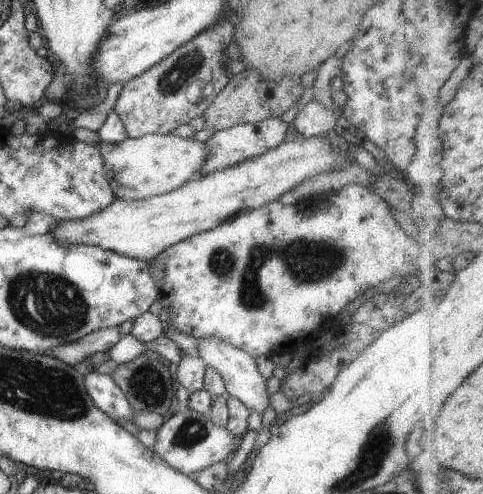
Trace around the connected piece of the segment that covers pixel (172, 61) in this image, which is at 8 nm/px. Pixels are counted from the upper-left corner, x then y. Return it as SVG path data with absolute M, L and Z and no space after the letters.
M232 15L225 17L198 32L185 44L174 48L169 56L123 84L114 102L114 111L129 138L164 135L203 114L230 79L229 73L225 72L228 58L223 56L223 50L232 40L231 18Z

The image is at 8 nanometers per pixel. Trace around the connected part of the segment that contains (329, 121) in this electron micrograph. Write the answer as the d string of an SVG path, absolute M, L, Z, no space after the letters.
M315 100L302 106L296 112L289 130L293 128L301 137L313 137L333 130L338 112L331 112Z

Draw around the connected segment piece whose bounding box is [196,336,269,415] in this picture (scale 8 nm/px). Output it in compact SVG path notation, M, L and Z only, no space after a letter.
M208 336L197 342L196 354L207 367L214 368L215 372L219 373L226 390L225 393L229 397L239 400L250 412L256 412L260 415L265 412L265 408L269 406L269 397L265 391L265 379L255 366L255 359L252 356L249 356L244 350L235 348L223 339L217 339L213 336Z

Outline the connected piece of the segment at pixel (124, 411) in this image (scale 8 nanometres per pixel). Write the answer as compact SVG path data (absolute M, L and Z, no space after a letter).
M91 371L84 376L84 387L92 403L114 421L115 418L130 420L135 412L110 374Z

